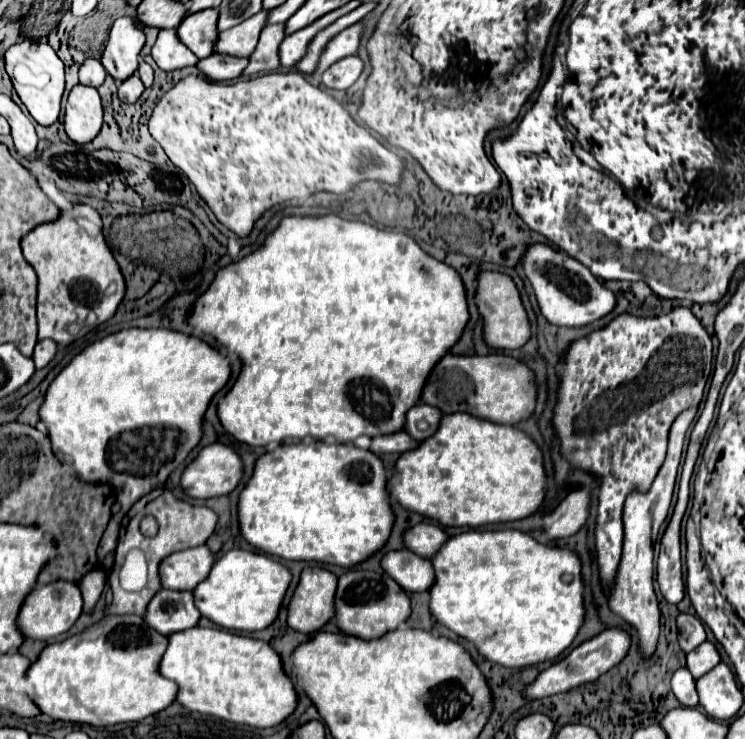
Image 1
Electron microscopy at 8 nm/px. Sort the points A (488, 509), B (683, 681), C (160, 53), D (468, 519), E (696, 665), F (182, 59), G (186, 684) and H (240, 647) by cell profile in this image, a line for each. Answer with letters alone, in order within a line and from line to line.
A D
B
C F
E
G H

